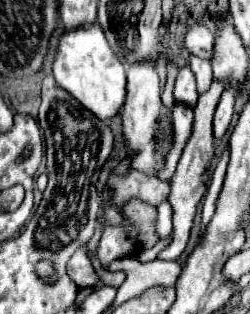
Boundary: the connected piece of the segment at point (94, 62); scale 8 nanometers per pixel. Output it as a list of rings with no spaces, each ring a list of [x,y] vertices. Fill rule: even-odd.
[[[98,23],[66,31],[60,37],[52,73],[56,77],[56,83],[68,93],[72,93],[76,101],[80,101],[100,121],[112,119],[122,111],[126,95],[126,71],[118,57],[114,55],[112,47],[108,45],[104,31],[100,29]]]

